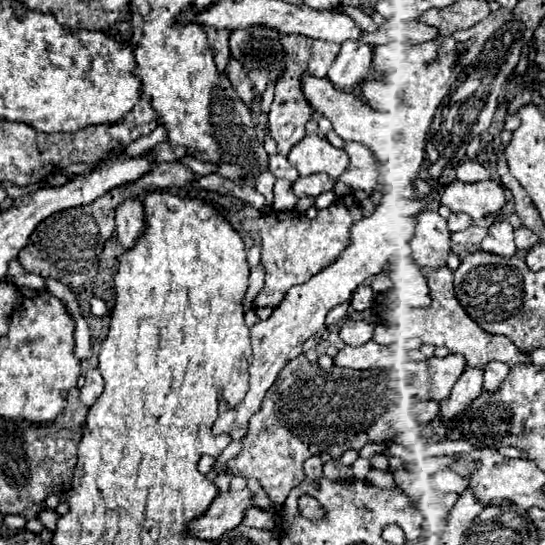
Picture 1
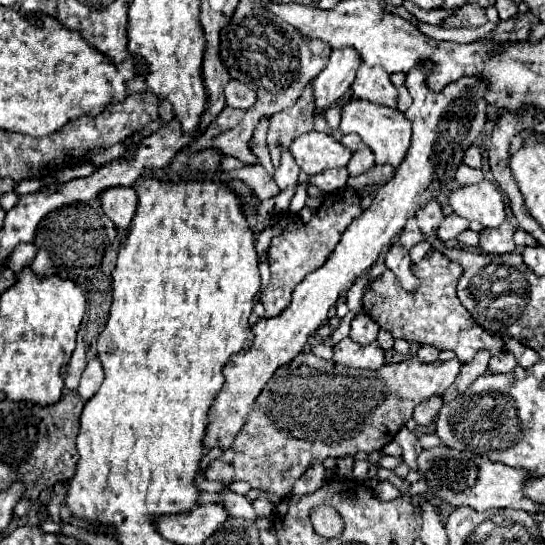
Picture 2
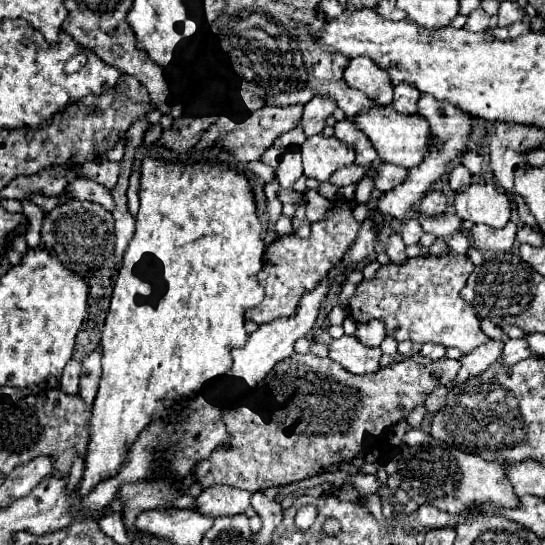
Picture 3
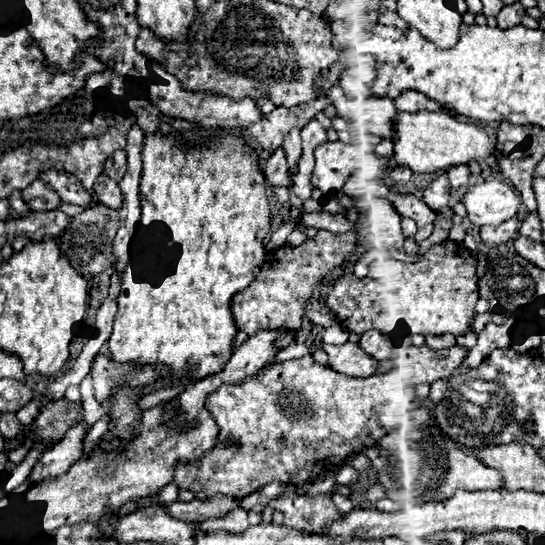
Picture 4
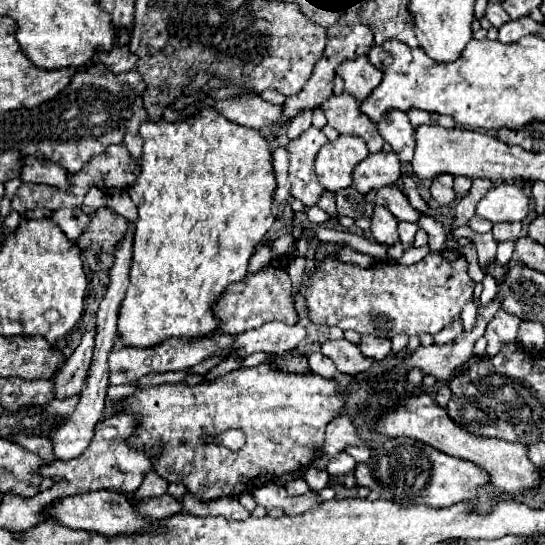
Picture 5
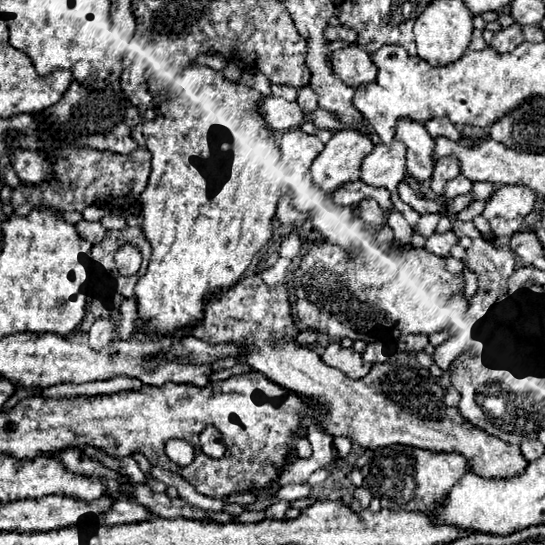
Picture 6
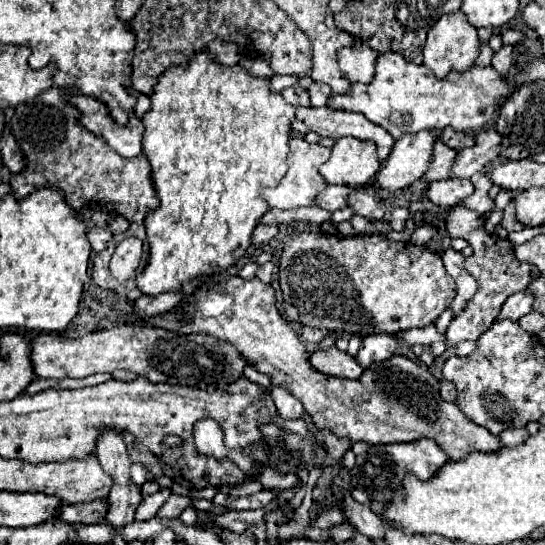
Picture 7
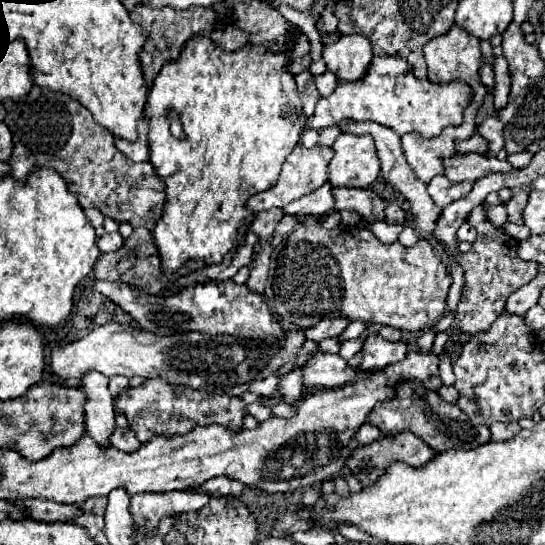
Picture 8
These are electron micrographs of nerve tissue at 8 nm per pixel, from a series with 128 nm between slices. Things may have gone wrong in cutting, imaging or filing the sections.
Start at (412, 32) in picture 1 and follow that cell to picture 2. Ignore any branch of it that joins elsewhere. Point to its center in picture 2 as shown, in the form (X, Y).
(462, 36)

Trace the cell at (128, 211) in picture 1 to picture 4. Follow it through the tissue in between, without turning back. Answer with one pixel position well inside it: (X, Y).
(72, 191)

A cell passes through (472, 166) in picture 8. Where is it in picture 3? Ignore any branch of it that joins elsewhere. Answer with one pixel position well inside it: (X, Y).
(261, 47)

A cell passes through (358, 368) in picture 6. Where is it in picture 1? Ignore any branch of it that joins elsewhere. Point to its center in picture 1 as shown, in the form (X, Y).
(372, 356)

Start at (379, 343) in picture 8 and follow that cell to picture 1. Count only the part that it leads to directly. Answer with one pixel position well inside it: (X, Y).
(354, 333)

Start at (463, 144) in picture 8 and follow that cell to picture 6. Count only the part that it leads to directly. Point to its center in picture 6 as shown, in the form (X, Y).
(437, 127)

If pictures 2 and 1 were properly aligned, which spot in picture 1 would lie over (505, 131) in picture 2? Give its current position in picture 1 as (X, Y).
(505, 127)

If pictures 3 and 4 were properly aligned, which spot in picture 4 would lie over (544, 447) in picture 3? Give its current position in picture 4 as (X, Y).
(543, 443)

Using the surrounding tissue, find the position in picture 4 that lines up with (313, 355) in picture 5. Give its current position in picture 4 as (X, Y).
(314, 359)

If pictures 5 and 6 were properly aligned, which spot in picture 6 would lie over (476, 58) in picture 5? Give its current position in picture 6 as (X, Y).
(471, 55)

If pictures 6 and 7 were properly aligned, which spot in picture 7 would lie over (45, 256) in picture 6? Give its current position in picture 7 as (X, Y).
(40, 253)

